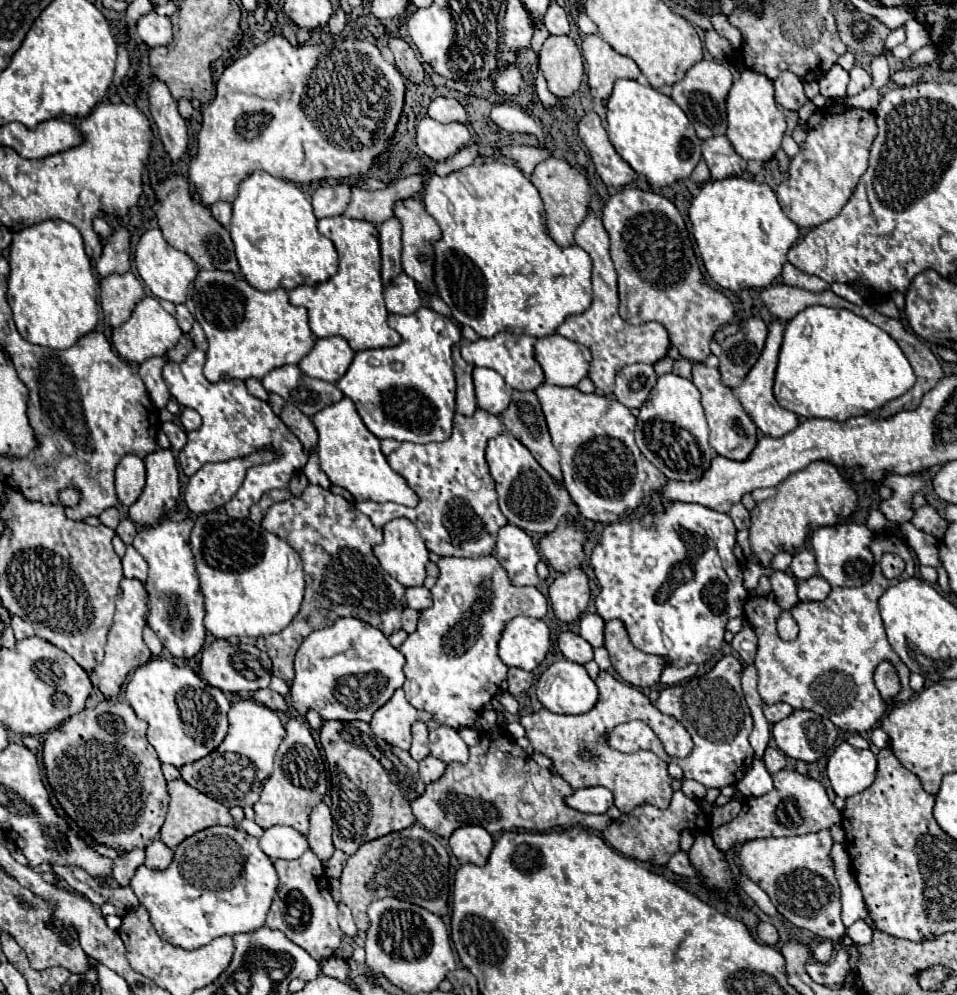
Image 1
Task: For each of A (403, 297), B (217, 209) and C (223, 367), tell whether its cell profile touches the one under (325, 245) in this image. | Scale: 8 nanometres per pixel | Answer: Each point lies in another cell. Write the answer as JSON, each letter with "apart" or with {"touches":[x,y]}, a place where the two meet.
{"A":"apart","B":{"touches":[231,215]},"C":{"touches":[258,288]}}

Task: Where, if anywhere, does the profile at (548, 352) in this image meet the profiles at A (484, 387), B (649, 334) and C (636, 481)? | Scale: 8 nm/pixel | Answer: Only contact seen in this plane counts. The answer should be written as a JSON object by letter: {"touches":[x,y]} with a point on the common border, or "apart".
{"A":"apart","B":{"touches":[579,344]},"C":{"touches":[559,385]}}

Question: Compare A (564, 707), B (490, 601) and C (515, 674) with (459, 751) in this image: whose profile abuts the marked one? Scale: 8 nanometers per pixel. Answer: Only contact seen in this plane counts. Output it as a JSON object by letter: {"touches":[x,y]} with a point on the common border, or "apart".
{"A":"apart","B":{"touches":[447,726]},"C":"apart"}

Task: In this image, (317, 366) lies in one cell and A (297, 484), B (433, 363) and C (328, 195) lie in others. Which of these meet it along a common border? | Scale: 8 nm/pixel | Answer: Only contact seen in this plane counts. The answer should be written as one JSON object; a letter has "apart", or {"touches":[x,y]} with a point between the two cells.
{"A":"apart","B":{"touches":[347,369]},"C":"apart"}

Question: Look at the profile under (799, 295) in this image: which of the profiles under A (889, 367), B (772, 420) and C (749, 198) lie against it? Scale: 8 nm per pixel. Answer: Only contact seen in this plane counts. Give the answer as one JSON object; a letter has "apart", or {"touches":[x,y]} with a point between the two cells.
{"A":{"touches":[803,310]},"B":{"touches":[781,319]},"C":{"touches":[767,286]}}

